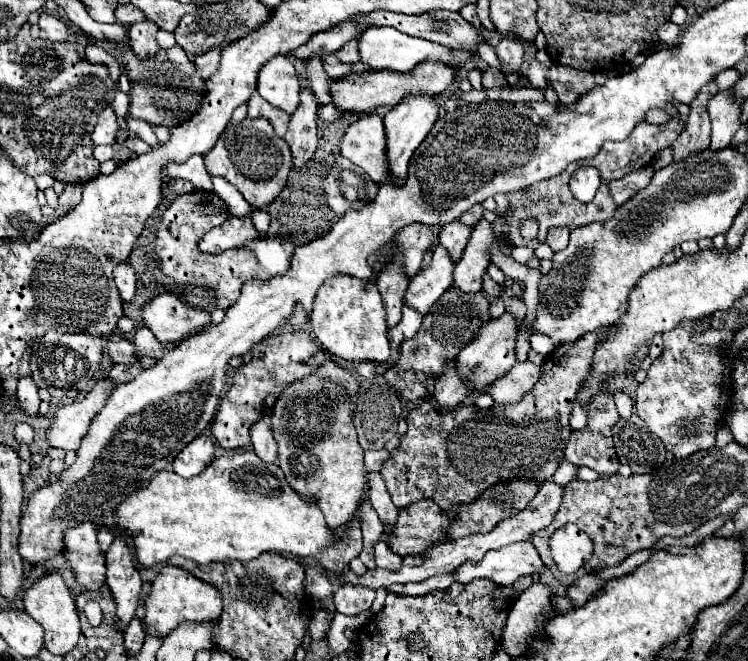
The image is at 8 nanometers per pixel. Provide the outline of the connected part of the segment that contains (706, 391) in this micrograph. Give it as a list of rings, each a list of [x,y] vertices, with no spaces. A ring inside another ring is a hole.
[[[682,320],[674,330],[664,332],[664,350],[652,362],[646,380],[636,390],[636,412],[648,428],[664,442],[678,460],[716,442],[716,430],[728,402],[732,400],[732,368],[718,346],[692,342],[696,320]]]

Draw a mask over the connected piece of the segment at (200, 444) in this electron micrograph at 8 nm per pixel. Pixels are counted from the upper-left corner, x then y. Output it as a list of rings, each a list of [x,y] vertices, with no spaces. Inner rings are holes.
[[[198,436],[176,456],[174,460],[174,472],[180,474],[182,478],[192,478],[200,474],[214,458],[214,442],[208,436]]]

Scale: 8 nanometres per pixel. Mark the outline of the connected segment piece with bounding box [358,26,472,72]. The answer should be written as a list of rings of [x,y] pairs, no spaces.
[[[372,26],[372,28],[366,28],[358,40],[358,50],[360,50],[360,62],[368,64],[372,70],[398,70],[398,72],[408,72],[412,70],[416,64],[420,62],[446,62],[446,64],[452,64],[456,62],[460,68],[470,60],[472,54],[464,52],[464,50],[452,50],[452,48],[444,48],[442,44],[434,44],[434,42],[428,42],[428,40],[422,40],[422,38],[414,38],[414,36],[408,36],[408,34],[402,34],[398,32],[396,28],[388,28],[388,26]]]

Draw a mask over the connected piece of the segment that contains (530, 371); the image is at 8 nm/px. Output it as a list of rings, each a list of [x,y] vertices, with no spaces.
[[[530,360],[526,362],[516,362],[500,380],[492,382],[488,392],[492,394],[494,402],[502,404],[514,404],[518,402],[526,392],[532,390],[532,386],[540,380],[540,366],[532,364]]]

